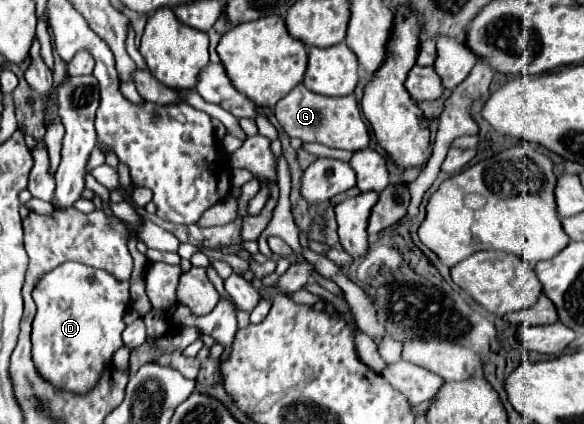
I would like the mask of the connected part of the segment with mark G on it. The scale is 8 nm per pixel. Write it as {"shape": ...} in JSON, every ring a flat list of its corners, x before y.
{"shape":[[297,85,289,95,285,95,275,105,275,117,283,125,283,129,289,137,299,137,303,143,317,141,327,147,359,151,359,149,367,149,369,141,371,141,371,135,363,121,363,115,357,109,355,95,323,97,323,95,313,95,303,85]]}

